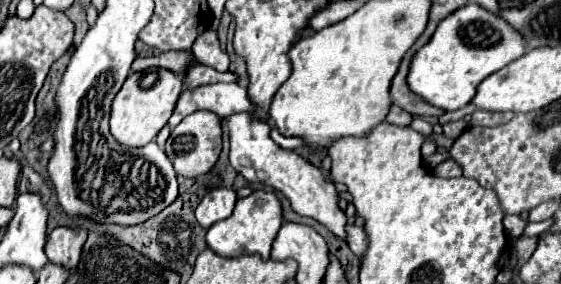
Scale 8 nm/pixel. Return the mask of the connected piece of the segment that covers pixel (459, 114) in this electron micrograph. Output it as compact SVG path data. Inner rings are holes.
M466 106L466 108L460 108L460 110L456 110L456 112L446 112L446 114L442 114L442 116L438 118L438 122L440 122L440 124L446 124L446 122L460 120L460 118L464 118L468 112L472 112L472 110L474 110L474 106Z

